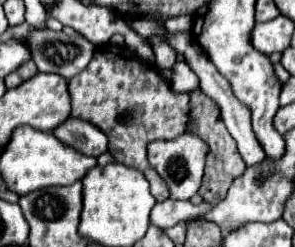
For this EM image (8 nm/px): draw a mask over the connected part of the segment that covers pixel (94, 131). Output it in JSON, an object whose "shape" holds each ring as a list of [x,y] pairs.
{"shape":[[[68,117],[52,133],[58,141],[62,141],[64,145],[70,145],[72,149],[76,149],[82,155],[98,157],[108,151],[106,135],[90,121],[82,121],[78,117]]]}

